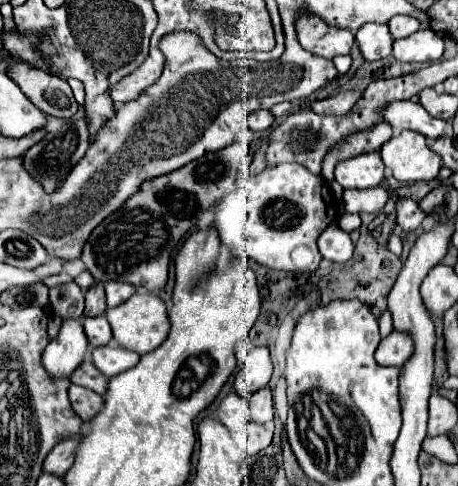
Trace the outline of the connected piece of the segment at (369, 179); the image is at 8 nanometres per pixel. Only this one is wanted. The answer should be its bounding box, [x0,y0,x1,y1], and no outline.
[336,152,384,188]

